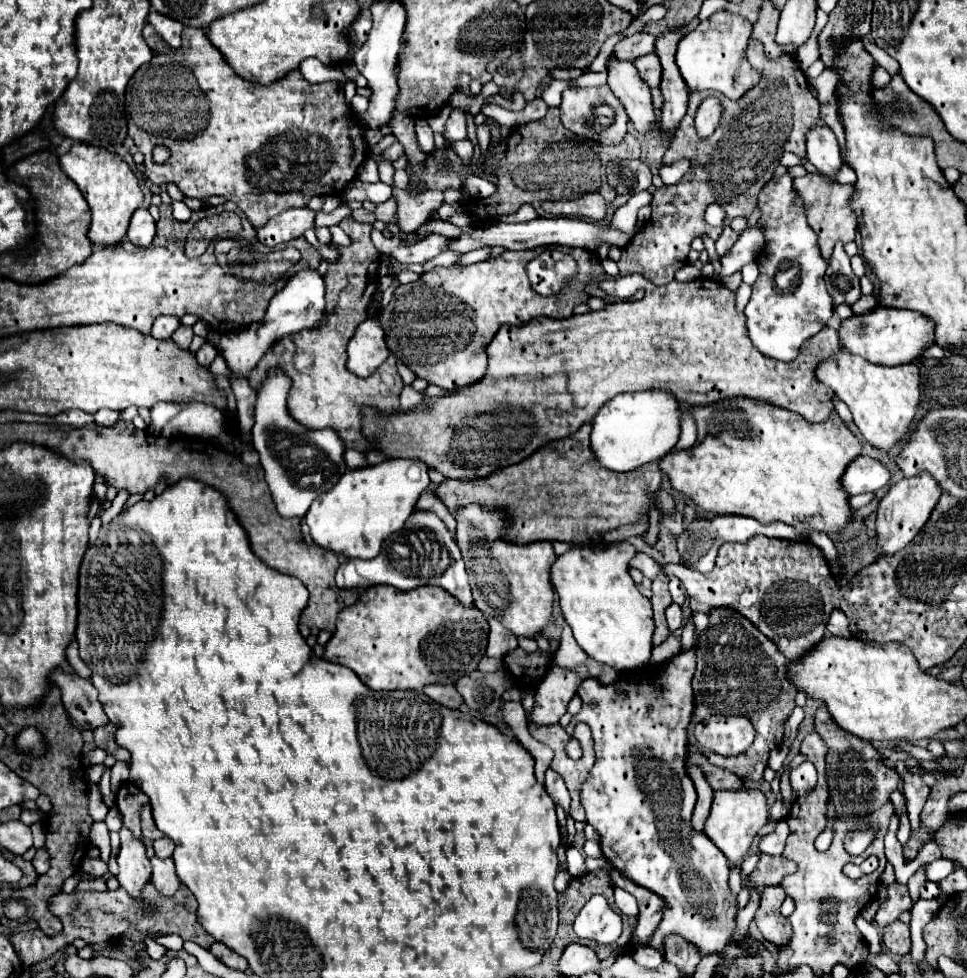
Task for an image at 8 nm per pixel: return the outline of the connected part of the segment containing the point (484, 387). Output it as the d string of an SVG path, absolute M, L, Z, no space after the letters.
M698 278L692 282L670 282L666 286L656 286L656 284L648 284L646 288L646 296L638 302L618 302L618 304L606 304L602 310L594 310L594 312L586 312L580 316L570 316L566 320L556 320L556 318L548 318L548 316L540 316L530 320L530 324L524 326L502 326L498 330L498 334L494 336L494 340L488 344L488 372L486 376L464 390L458 390L458 394L454 396L444 396L444 398L436 398L436 404L430 408L426 404L420 404L416 410L404 414L398 412L398 416L394 416L394 420L390 420L390 424L386 424L386 428L378 428L378 412L370 412L370 408L366 408L366 436L374 436L378 440L378 448L386 452L388 458L418 458L424 460L428 466L440 470L446 478L484 478L490 476L496 470L502 470L506 466L518 464L520 460L526 460L528 456L532 456L538 448L542 448L544 444L552 442L552 440L560 440L564 436L574 434L584 422L590 422L594 418L594 414L608 402L612 400L616 394L622 392L638 392L638 390L650 390L650 388L658 388L658 390L668 390L672 392L678 402L690 402L694 406L706 406L712 402L718 402L720 398L732 398L732 396L746 396L746 398L758 398L764 402L770 402L774 406L782 406L788 408L792 412L798 412L804 420L810 422L824 422L830 412L834 410L832 406L832 390L828 386L824 386L814 370L816 366L826 358L832 356L834 352L838 352L840 348L840 340L834 328L824 328L822 332L818 332L816 336L812 336L810 340L806 340L806 344L802 344L800 354L792 360L792 362L778 362L774 358L764 356L762 352L758 352L748 336L748 328L746 328L746 316L740 314L734 306L734 298L736 294L730 292L726 286L722 286L720 282L712 280L712 278Z

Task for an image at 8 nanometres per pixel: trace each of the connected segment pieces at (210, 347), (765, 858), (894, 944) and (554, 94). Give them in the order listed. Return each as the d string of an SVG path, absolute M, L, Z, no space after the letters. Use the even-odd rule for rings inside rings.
M204 342L204 344L200 346L200 350L196 352L196 358L198 358L198 362L200 362L202 366L208 366L208 364L212 364L212 360L216 358L216 354L218 354L218 348L216 348L214 344L210 344L210 342Z
M760 854L760 862L756 866L756 870L748 876L748 886L758 886L760 890L766 888L768 884L780 884L780 880L786 874L794 872L794 862L782 858L782 856L768 856L768 854Z
M896 920L894 924L888 924L884 928L884 936L882 936L884 946L894 952L894 954L908 954L910 952L910 930L908 924Z
M552 80L550 86L542 92L542 100L552 108L552 106L560 106L560 94L562 90L570 88L570 84L566 80Z

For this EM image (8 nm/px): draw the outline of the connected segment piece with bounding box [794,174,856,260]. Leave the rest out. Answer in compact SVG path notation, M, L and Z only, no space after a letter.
M806 174L804 178L794 180L794 188L804 198L804 208L808 212L808 224L818 234L818 244L822 256L828 260L832 256L832 248L836 242L852 242L856 238L856 216L850 210L850 196L854 188L850 184L838 184L818 174Z

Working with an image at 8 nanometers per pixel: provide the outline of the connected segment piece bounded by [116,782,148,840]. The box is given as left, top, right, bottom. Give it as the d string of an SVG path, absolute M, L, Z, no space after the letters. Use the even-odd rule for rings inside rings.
M128 782L120 788L118 796L116 796L116 804L118 804L118 810L122 814L122 820L124 820L124 826L134 834L134 838L142 840L142 832L140 832L140 808L144 804L148 804L148 796L138 790L136 784Z

